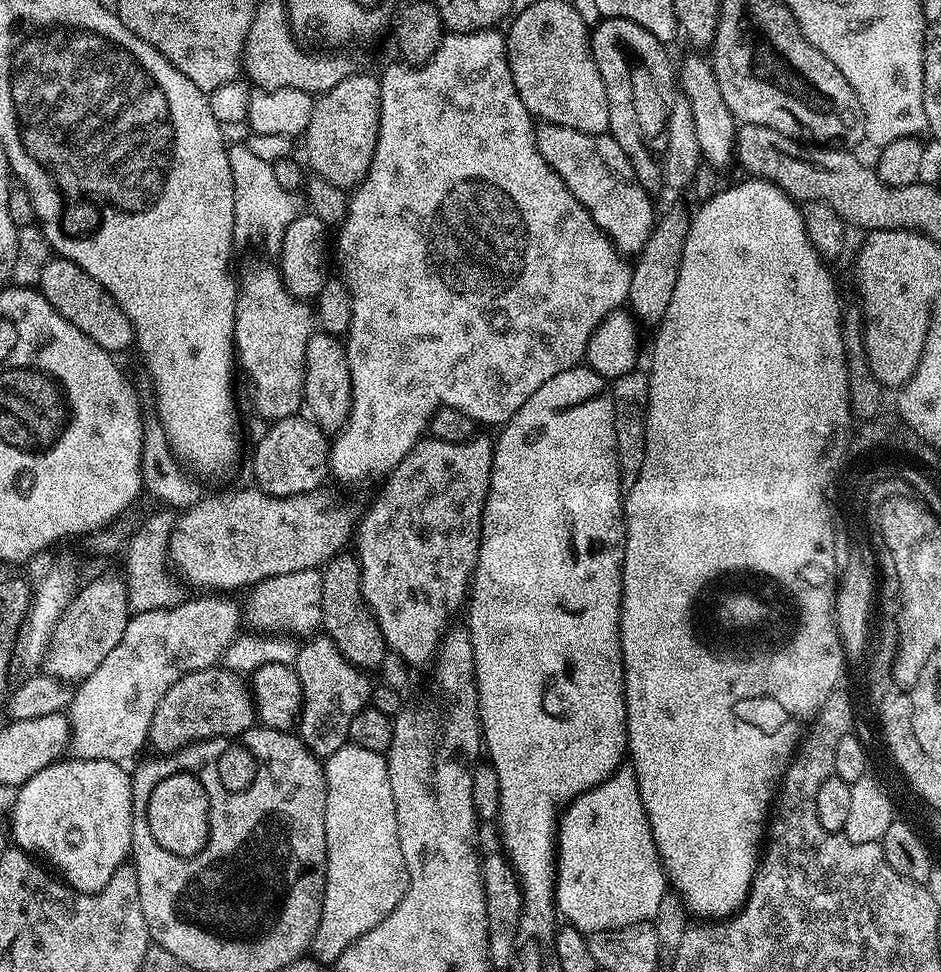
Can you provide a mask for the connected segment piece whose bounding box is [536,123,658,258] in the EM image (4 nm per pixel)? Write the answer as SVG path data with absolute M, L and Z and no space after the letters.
M541 123L536 128L536 145L538 154L542 154L542 158L546 158L546 162L556 171L558 178L566 182L570 194L578 198L580 205L588 211L592 221L604 231L605 236L616 247L616 251L628 258L640 253L656 226L658 212L652 209L653 197L642 186L642 182L638 182L638 174L634 174L630 158L622 154L622 146L614 142L612 135L595 136L586 134L582 130L570 130L570 126Z

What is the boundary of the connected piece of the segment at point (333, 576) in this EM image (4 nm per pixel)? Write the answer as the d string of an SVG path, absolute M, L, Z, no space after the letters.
M344 555L333 556L322 568L322 628L353 667L376 670L385 658L386 645L360 590L360 564L355 555Z

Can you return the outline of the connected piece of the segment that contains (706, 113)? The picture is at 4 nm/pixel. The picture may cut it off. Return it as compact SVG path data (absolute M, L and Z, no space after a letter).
M692 54L678 64L678 88L690 102L694 113L695 133L698 134L698 146L703 152L703 159L716 168L724 168L734 160L736 150L736 129L738 121L730 114L730 106L722 98L722 89L718 87L718 78L712 69L712 61L707 55Z

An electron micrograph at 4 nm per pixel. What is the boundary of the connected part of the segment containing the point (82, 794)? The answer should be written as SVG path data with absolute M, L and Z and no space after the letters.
M61 758L46 766L46 770L38 770L34 778L14 792L12 836L16 839L13 840L15 847L37 857L45 856L57 868L59 879L76 892L102 890L129 859L132 850L131 785L129 769L114 760Z

